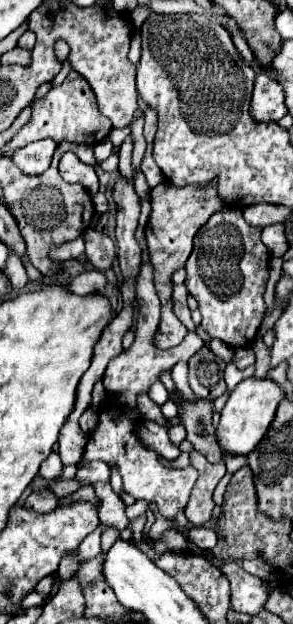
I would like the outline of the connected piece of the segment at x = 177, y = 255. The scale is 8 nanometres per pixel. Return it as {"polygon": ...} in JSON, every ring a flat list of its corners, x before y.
{"polygon":[[212,180,208,186,170,186,168,182,158,184,152,190,152,212,145,227,145,239,147,242,148,255,154,266,154,284,156,292,162,302,162,316,160,326,154,336,154,346,158,348,172,348,184,340,188,334,186,326,176,318,172,312,172,274,182,268,192,252,194,236,204,226,204,222,224,208,222,198,216,192,216,180]]}

